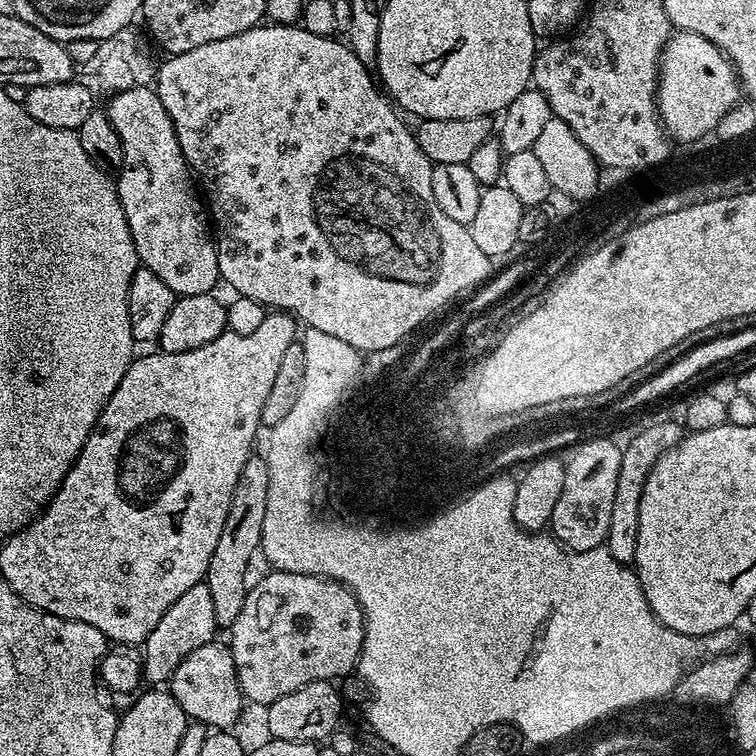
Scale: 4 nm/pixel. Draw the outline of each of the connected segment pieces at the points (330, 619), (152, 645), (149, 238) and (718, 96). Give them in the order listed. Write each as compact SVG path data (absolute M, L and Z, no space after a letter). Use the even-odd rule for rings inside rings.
M269 571L269 576L261 578L257 584L253 583L246 594L246 602L242 602L242 614L238 614L238 618L232 623L230 629L230 647L232 657L234 658L234 666L236 667L236 677L240 683L240 692L243 694L245 701L261 706L267 706L274 703L278 698L282 698L282 694L294 694L294 690L298 690L302 686L306 686L310 682L318 682L326 680L329 682L339 681L339 676L344 676L348 671L357 667L360 659L360 651L364 642L364 610L358 598L345 584L339 584L337 580L328 580L324 576L311 576L310 574L290 574L289 572Z
M205 581L192 586L166 610L158 625L147 636L142 646L143 675L152 682L169 681L178 663L199 646L215 639L219 624L215 617L214 601ZM144 651L144 652L143 652Z
M149 86L117 92L108 101L106 111L110 122L118 130L124 151L124 164L114 180L116 193L122 202L122 210L126 214L126 222L130 226L141 265L154 270L154 274L158 274L158 278L162 278L162 282L166 282L166 286L170 286L177 297L212 292L220 280L220 271L210 216L182 154L182 146L178 146L176 127L170 114L166 114L166 106L162 106L162 98L158 98L155 87Z
M677 31L669 36L660 57L660 74L656 90L656 107L660 109L660 117L668 121L668 127L676 135L683 137L694 137L715 132L718 122L729 112L731 108L741 99L742 85L732 67L731 60L714 46L702 34L693 32Z

